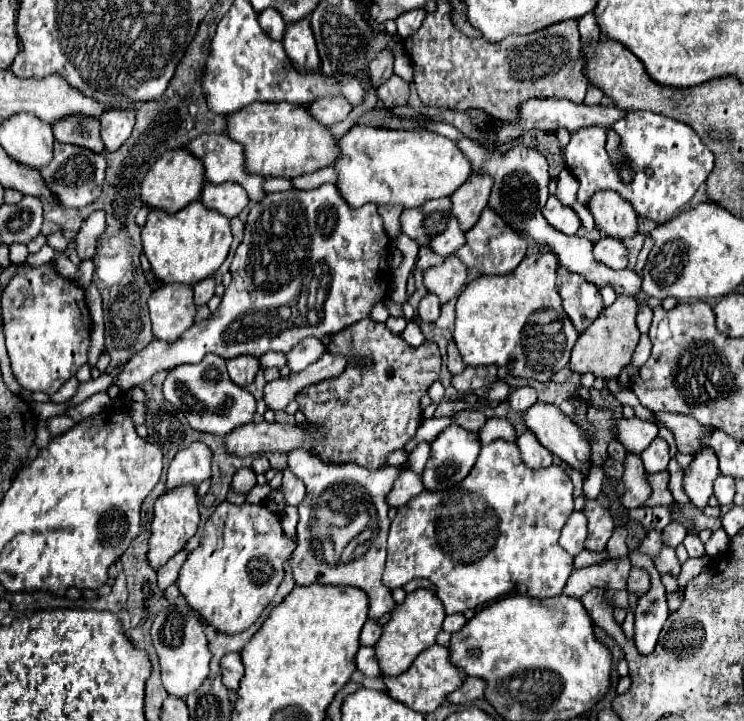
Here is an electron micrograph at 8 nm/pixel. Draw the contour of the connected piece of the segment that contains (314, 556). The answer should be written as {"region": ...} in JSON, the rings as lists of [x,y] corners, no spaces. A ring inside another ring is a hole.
{"region":[[[295,450],[287,454],[287,468],[305,484],[307,494],[305,500],[299,504],[299,524],[297,524],[297,538],[299,544],[291,556],[295,584],[343,584],[343,586],[357,586],[369,594],[369,618],[381,618],[385,612],[395,608],[395,600],[391,590],[383,584],[383,570],[385,570],[385,544],[389,534],[389,502],[387,494],[393,488],[395,480],[399,478],[401,466],[383,466],[377,470],[363,468],[355,462],[335,464],[323,462],[321,458],[305,452]],[[323,492],[337,492],[337,500],[349,500],[349,522],[357,516],[367,516],[365,526],[359,534],[355,534],[343,548],[335,548],[335,540],[329,536],[329,524],[315,518],[317,502]]]}

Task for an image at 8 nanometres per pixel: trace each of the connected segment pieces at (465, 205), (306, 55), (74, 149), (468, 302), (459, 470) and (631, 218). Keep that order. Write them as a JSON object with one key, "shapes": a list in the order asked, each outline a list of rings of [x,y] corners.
{"shapes":[[[[473,174],[465,186],[453,192],[451,202],[453,202],[453,216],[459,222],[459,228],[463,232],[471,230],[473,224],[477,222],[481,210],[487,206],[489,200],[489,190],[493,186],[493,180],[489,176],[477,176]]],[[[309,18],[297,20],[287,26],[283,36],[283,46],[291,62],[299,66],[299,70],[315,70],[321,66],[321,58],[313,38],[313,30],[309,26]]],[[[55,142],[53,154],[55,154],[53,162],[45,166],[45,170],[41,170],[41,176],[45,178],[49,190],[53,190],[53,194],[57,194],[57,198],[61,198],[61,204],[67,208],[81,210],[93,204],[101,196],[101,186],[103,186],[105,168],[107,168],[105,156],[81,146],[61,144],[61,142]]],[[[541,250],[527,254],[511,274],[497,278],[477,276],[467,282],[467,286],[461,290],[457,298],[453,328],[453,340],[467,366],[507,366],[513,376],[525,376],[545,382],[569,362],[573,342],[577,340],[577,330],[569,322],[569,316],[565,314],[561,304],[561,296],[557,290],[557,268],[557,256],[549,250]]],[[[447,426],[433,442],[431,442],[431,456],[425,464],[423,470],[423,484],[427,490],[431,492],[441,492],[447,490],[459,482],[463,482],[467,478],[467,474],[471,472],[471,468],[475,466],[475,460],[479,456],[481,450],[481,440],[477,432],[469,432],[461,426]]],[[[611,190],[595,194],[589,200],[587,208],[591,210],[597,228],[603,230],[607,236],[617,238],[619,242],[625,242],[637,236],[639,232],[637,212],[625,198],[613,194]]]]}

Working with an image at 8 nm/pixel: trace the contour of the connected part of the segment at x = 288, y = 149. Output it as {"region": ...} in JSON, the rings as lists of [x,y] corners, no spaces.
{"region":[[[253,102],[253,106],[237,110],[237,114],[229,116],[229,136],[243,144],[247,154],[247,170],[265,176],[281,176],[291,180],[295,176],[333,166],[341,158],[339,140],[331,134],[331,130],[315,120],[307,108],[289,106],[285,102]]]}

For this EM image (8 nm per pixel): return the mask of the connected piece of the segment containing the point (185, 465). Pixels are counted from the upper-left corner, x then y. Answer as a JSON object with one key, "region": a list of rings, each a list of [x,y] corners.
{"region":[[[195,440],[185,450],[179,450],[171,460],[167,472],[167,488],[177,488],[183,484],[201,484],[211,476],[211,450],[207,444]]]}

